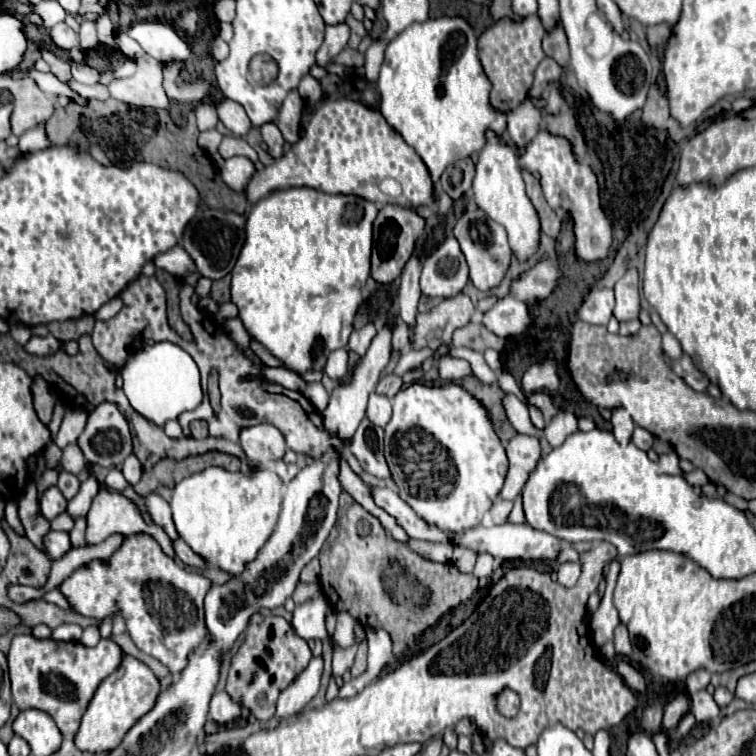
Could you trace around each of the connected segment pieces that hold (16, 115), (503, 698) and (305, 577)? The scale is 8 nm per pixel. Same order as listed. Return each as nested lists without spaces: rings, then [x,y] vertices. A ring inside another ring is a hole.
[[[27,77],[23,81],[15,81],[9,91],[13,95],[13,113],[11,113],[11,129],[13,135],[23,135],[27,129],[45,123],[53,115],[53,101],[39,89],[39,85]]]
[[[505,689],[505,691],[499,695],[497,709],[499,709],[505,717],[515,717],[517,711],[519,711],[519,697],[517,697],[517,693]]]
[[[313,559],[301,573],[301,583],[317,583],[319,581],[319,561]]]

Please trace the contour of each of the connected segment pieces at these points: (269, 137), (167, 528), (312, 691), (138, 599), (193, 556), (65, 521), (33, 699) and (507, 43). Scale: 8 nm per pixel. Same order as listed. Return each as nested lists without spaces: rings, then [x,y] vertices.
[[[275,123],[263,125],[263,127],[261,127],[261,135],[263,135],[263,141],[267,143],[267,153],[269,153],[273,159],[279,159],[279,157],[283,155],[285,139],[283,139],[281,131],[277,129],[277,125],[275,125]]]
[[[151,493],[151,495],[147,495],[147,509],[149,509],[149,513],[151,513],[153,523],[157,523],[159,527],[163,527],[163,531],[175,541],[175,537],[179,537],[179,533],[177,533],[177,529],[175,529],[175,525],[173,525],[169,503],[167,503],[163,497]]]
[[[313,657],[307,669],[303,669],[293,683],[289,683],[287,689],[281,691],[277,701],[277,717],[287,719],[291,715],[297,715],[319,691],[319,677],[323,672],[323,659]]]
[[[149,533],[125,537],[121,547],[105,559],[95,559],[79,567],[69,579],[59,585],[69,605],[83,617],[103,621],[121,613],[127,623],[127,633],[135,645],[147,655],[159,659],[177,677],[187,665],[187,655],[195,651],[207,637],[203,619],[203,597],[211,581],[199,573],[179,567],[167,557],[159,543]]]
[[[177,539],[177,541],[173,543],[173,547],[175,547],[177,557],[179,557],[185,565],[191,565],[191,567],[197,567],[197,569],[207,569],[207,567],[209,567],[209,563],[203,561],[203,557],[199,557],[183,539]]]
[[[61,513],[59,517],[55,517],[51,521],[51,529],[53,531],[71,531],[73,529],[73,519],[67,513]]]
[[[17,635],[13,637],[7,661],[13,701],[17,703],[17,707],[35,707],[49,713],[57,723],[61,735],[65,739],[73,739],[95,689],[109,673],[113,673],[121,665],[123,649],[111,639],[101,639],[97,647],[89,649],[75,641],[39,641],[33,635]]]
[[[529,15],[521,21],[513,21],[503,17],[501,21],[487,27],[479,37],[479,59],[481,65],[493,85],[491,89],[491,105],[495,111],[509,113],[517,109],[525,99],[533,85],[535,69],[545,57],[541,49],[541,41],[545,35],[545,27],[539,21],[539,15]]]

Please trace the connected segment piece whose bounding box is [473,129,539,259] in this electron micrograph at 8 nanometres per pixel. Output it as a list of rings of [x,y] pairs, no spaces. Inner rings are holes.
[[[495,131],[485,133],[485,147],[479,151],[479,161],[477,161],[477,175],[473,179],[473,191],[475,191],[475,201],[479,209],[483,209],[491,219],[501,223],[507,229],[509,235],[509,245],[513,253],[519,259],[527,259],[529,255],[535,253],[537,241],[539,241],[539,219],[537,213],[525,195],[525,185],[517,161],[517,151],[513,145],[509,145],[501,135]]]

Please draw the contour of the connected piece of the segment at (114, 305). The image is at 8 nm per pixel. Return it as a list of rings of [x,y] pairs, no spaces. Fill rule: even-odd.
[[[115,297],[115,299],[111,299],[107,305],[103,305],[97,313],[95,313],[95,317],[97,319],[103,319],[103,321],[107,321],[107,319],[111,319],[111,317],[115,317],[119,311],[123,309],[123,301],[119,299],[119,297]]]

